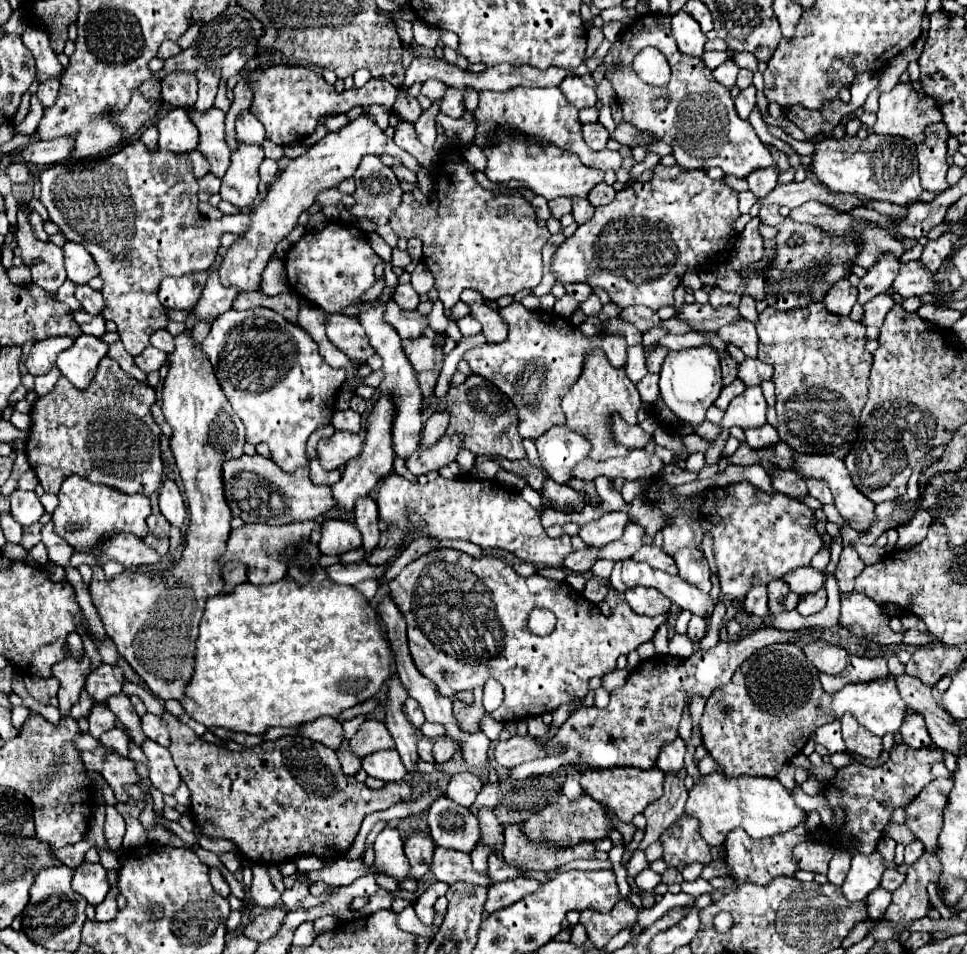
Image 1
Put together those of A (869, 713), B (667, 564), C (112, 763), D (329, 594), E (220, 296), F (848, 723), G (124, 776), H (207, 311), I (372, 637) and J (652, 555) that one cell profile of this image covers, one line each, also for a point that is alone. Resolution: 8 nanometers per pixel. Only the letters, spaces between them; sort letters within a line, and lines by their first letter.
A
B J
C G
D I
E H
F

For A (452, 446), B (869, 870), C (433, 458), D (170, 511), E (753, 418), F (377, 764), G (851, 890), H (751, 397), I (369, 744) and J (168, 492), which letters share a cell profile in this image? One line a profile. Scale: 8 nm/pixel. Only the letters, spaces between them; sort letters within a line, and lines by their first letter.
A C
B G
D J
E H
F
I

